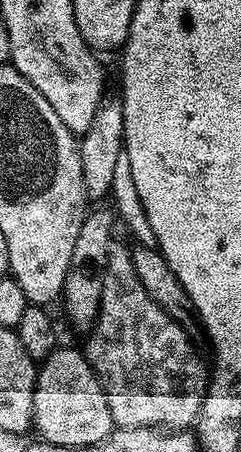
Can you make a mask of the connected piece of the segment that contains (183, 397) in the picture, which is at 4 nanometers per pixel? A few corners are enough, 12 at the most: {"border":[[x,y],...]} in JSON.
{"border":[[110,248],[86,358],[116,427],[183,431],[210,375]]}

